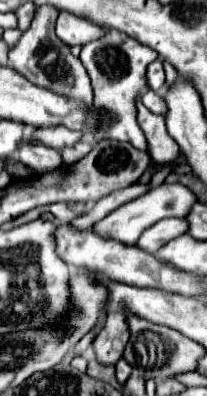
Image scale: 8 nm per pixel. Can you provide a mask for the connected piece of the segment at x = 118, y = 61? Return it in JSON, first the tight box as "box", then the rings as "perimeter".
{"box":[81,25,157,151],"perimeter":[[[99,25],[101,29],[105,29],[105,35],[99,37],[97,41],[89,41],[83,45],[81,49],[81,61],[91,77],[91,85],[93,85],[93,93],[95,93],[95,101],[97,107],[103,107],[111,113],[115,113],[115,121],[109,127],[109,131],[99,131],[95,135],[95,141],[101,139],[113,139],[119,142],[131,143],[135,149],[147,151],[147,139],[141,127],[137,125],[137,111],[135,111],[135,97],[147,87],[145,83],[145,69],[151,61],[157,59],[157,53],[151,51],[149,47],[137,43],[135,39],[131,39],[129,35],[119,33],[117,29]]]}

